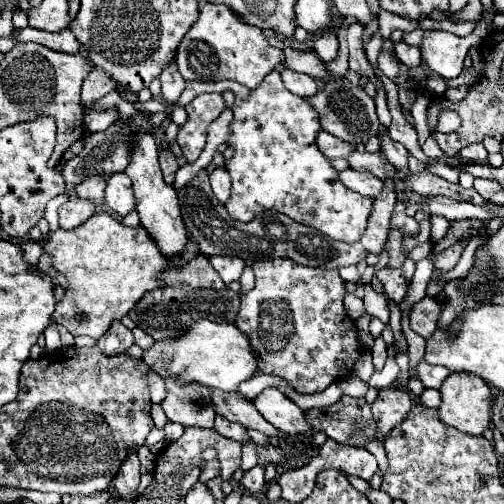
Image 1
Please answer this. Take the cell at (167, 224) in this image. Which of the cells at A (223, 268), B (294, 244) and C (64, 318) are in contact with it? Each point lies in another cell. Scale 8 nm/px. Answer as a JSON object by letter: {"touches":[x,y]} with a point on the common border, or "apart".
{"A":"apart","B":{"touches":[181,214]},"C":{"touches":[158,248]}}

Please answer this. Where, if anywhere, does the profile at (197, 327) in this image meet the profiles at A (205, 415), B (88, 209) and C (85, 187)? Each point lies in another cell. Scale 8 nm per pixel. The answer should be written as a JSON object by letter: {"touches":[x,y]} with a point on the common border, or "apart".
{"A":{"touches":[189,383]},"B":"apart","C":"apart"}

